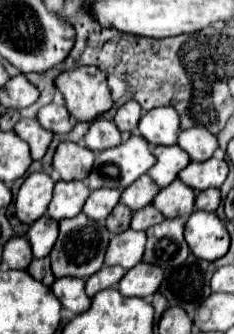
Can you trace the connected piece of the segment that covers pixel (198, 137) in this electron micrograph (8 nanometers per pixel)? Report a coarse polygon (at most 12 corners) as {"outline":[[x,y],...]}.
{"outline":[[201,126],[179,132],[177,144],[195,162],[209,160],[217,138]]}

